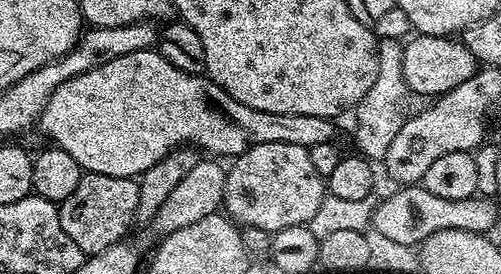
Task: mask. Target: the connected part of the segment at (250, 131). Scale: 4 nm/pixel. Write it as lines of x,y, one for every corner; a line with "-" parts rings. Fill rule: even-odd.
156,49
136,51
135,53
127,53
123,57
115,57
115,61
107,61
107,65
99,65
79,77
71,77
71,81
63,81
63,85
59,85
51,93
50,99
46,101
39,120
39,127
42,127
53,138
50,140
67,153
71,153
71,157
75,157
75,161
79,161
82,172
103,173
107,177
127,177
128,179
141,176
147,169
151,169
151,165
155,165
163,157
167,157
167,153
171,153
177,147
192,145
202,152
205,150
205,153
213,157
222,157
221,155
236,157
255,145
271,145
272,143
303,145
309,148
311,145
334,142
338,138
336,136
337,125
332,119
306,117
303,113
267,113
263,109
251,109
251,105
243,105
239,101
235,101
235,97
231,97
219,84
205,75
192,75
191,73
183,73
183,69
175,69
175,65
171,65
171,61
164,59

